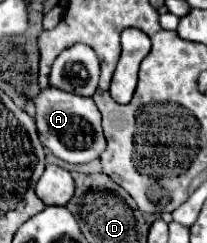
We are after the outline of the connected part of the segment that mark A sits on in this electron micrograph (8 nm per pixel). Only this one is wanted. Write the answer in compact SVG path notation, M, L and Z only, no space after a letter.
M54 87L42 89L36 99L36 129L42 145L50 149L58 159L66 163L90 163L100 157L106 149L106 139L100 125L98 107L90 97L80 97L74 93L66 93Z

